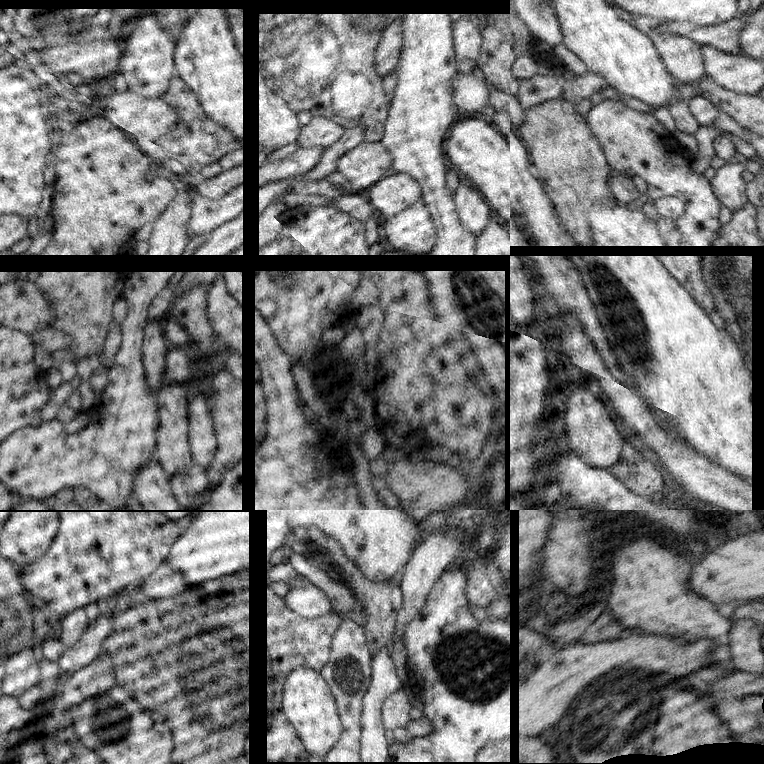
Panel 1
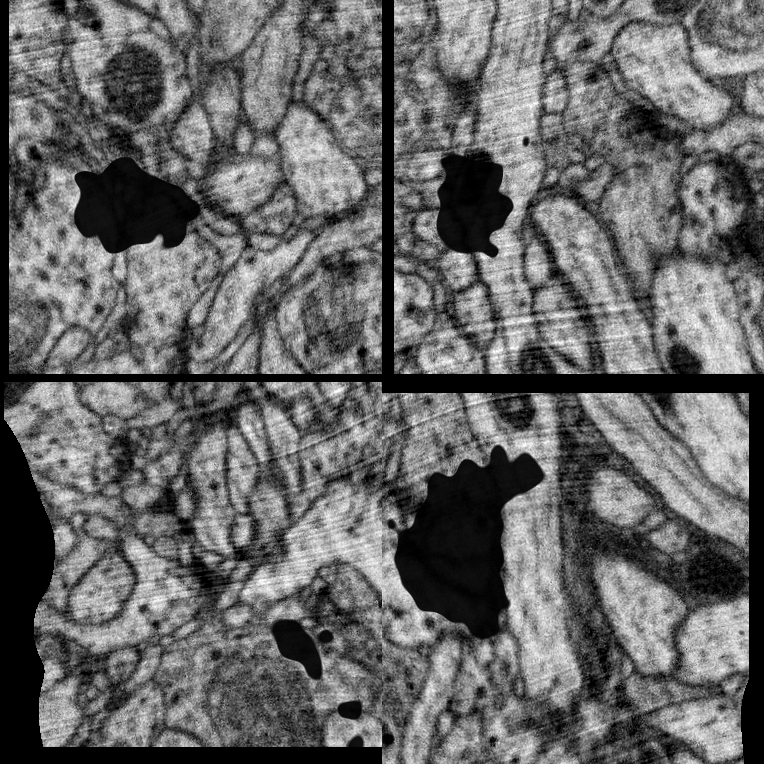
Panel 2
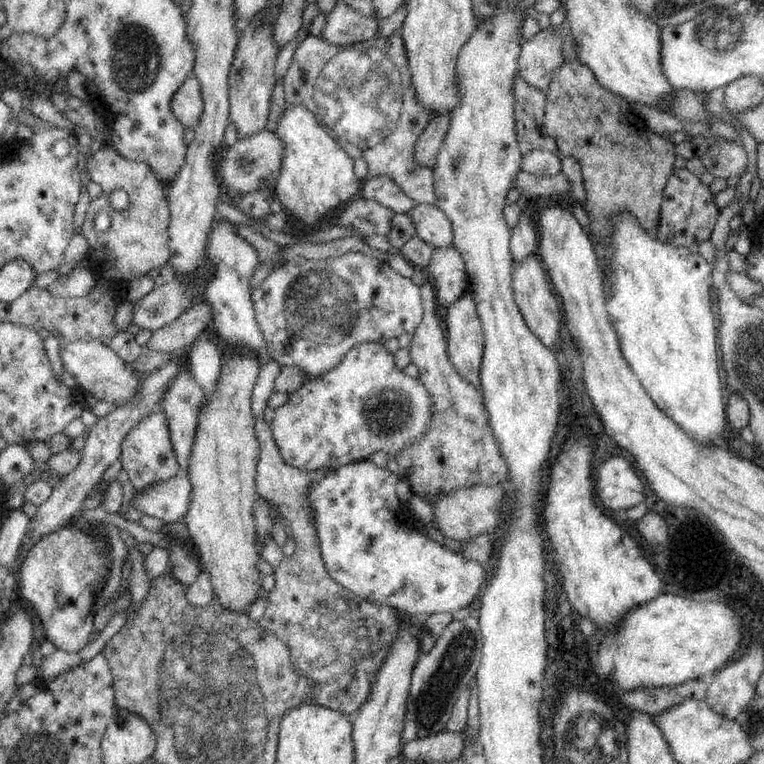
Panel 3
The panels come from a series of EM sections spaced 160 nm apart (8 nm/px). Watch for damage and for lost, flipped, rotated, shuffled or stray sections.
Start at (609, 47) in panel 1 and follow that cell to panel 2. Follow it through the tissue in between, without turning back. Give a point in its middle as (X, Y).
(656, 61)

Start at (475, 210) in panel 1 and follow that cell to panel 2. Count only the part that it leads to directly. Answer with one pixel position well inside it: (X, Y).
(537, 264)

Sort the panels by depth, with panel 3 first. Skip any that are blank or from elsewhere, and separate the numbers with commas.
3, 2, 1

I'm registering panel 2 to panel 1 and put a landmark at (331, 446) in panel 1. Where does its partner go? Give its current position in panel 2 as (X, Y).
(375, 476)

